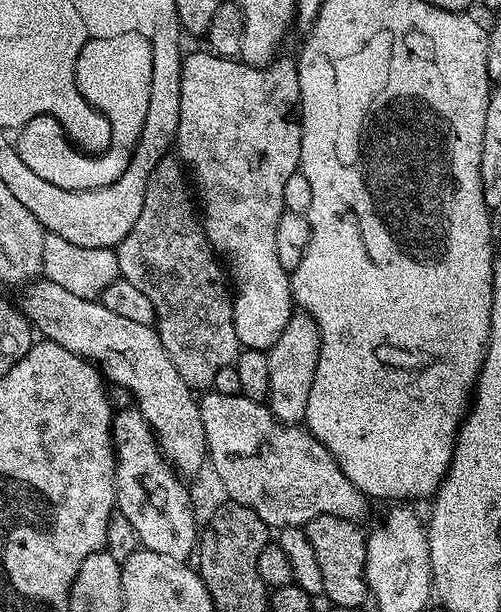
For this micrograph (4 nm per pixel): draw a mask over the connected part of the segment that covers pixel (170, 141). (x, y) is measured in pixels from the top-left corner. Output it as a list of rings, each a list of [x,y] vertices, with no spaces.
[[[178,21],[167,23],[163,33],[155,33],[151,39],[152,46],[152,91],[158,92],[158,100],[154,100],[154,108],[148,108],[150,124],[144,124],[146,136],[140,136],[138,145],[130,159],[130,164],[116,182],[103,188],[92,190],[68,190],[60,186],[42,184],[34,188],[28,195],[28,203],[32,214],[42,223],[43,229],[52,234],[60,234],[60,238],[68,238],[68,242],[76,242],[76,246],[92,246],[93,248],[114,248],[136,226],[136,218],[140,218],[140,206],[144,206],[144,190],[148,190],[150,172],[163,158],[171,155],[178,138],[180,126],[180,78],[182,77],[182,61],[184,51],[178,41],[180,25]]]

